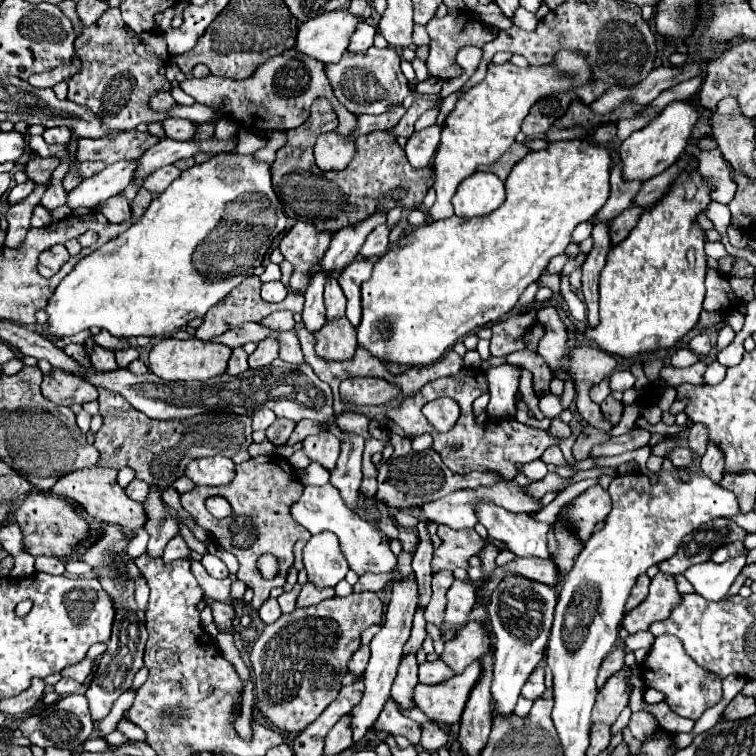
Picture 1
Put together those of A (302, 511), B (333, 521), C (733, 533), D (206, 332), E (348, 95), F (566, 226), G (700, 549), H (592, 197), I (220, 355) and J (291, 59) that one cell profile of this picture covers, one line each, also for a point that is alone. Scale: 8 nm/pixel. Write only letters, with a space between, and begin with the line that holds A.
A B
C G
D
E
F H
I
J

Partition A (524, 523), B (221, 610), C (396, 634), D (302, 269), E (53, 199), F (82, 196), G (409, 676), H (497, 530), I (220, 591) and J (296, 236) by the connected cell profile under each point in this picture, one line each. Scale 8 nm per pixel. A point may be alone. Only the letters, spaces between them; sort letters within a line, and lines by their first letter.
A H
B
C
D J
E
F
G
I

